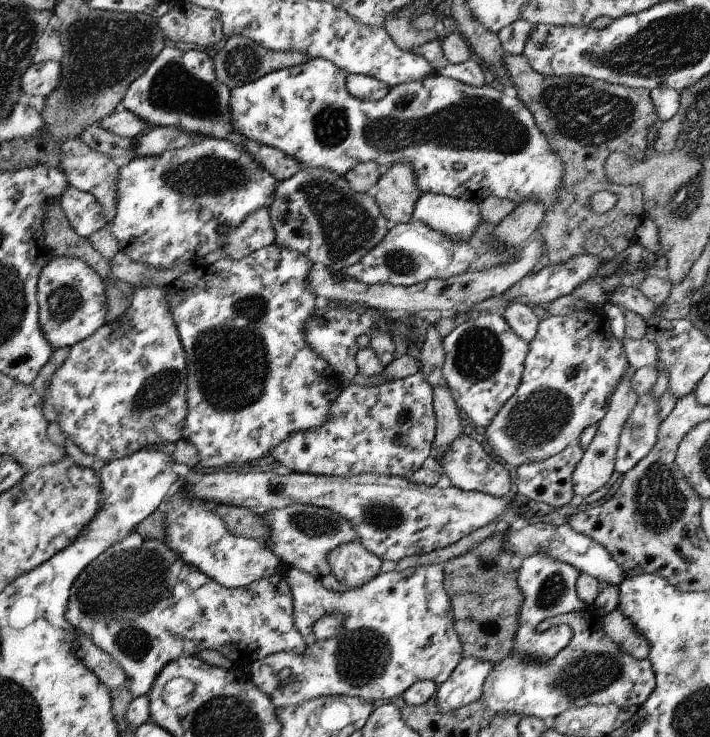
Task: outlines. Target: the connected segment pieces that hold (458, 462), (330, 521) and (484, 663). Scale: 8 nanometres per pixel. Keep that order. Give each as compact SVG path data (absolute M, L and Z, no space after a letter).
M462 434L452 442L446 451L441 460L441 467L454 487L465 491L480 491L497 497L511 496L511 469L507 465L504 466L500 462L492 460L493 455L490 456L488 453L489 451L486 452L482 444L468 437L468 435Z
M294 503L284 508L266 511L261 516L269 526L271 538L278 536L278 544L272 551L281 559L284 569L300 569L313 577L322 579L330 574L327 555L340 545L359 542L353 524L334 511L311 504Z
M463 657L458 666L438 686L436 694L438 711L451 711L478 701L483 696L483 686L496 666L492 661Z

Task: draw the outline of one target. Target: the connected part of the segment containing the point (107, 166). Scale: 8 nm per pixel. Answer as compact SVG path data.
M80 138L69 139L61 145L61 150L62 160L60 164L62 164L63 170L66 170L70 186L93 194L94 198L99 200L103 206L103 213L106 214L107 224L110 224L117 211L116 187L119 166L104 153L85 145Z

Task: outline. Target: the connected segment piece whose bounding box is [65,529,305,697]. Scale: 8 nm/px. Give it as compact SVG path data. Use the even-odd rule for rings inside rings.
M136 529L128 534L125 539L120 542L115 542L105 553L100 557L95 558L90 565L82 570L76 582L72 586L72 592L69 596L69 605L65 612L66 620L72 625L72 628L84 633L92 642L99 646L104 652L107 652L120 665L120 668L126 672L125 682L131 693L136 697L148 694L153 688L158 676L162 674L163 669L169 663L174 662L174 659L180 657L197 656L201 650L216 650L235 663L248 665L258 659L268 657L274 653L301 653L305 650L305 640L300 634L300 631L295 627L293 612L295 609L293 599L293 589L286 582L285 572L276 573L270 578L254 581L252 584L238 588L231 589L222 586L217 580L210 578L205 572L195 567L192 563L186 563L181 556L171 549L164 540L161 539L142 539Z

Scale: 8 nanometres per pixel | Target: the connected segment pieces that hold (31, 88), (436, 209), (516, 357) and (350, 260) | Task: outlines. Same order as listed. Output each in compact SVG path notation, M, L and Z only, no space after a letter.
M46 61L31 64L21 74L21 92L31 96L47 97L59 85L61 81L61 64L54 61Z
M422 193L413 208L413 220L450 235L454 240L471 237L482 221L479 205L461 197Z
M485 312L457 324L442 344L445 352L442 374L454 402L476 427L486 428L518 388L529 344L510 328L503 315Z
M326 169L300 170L277 186L269 215L275 232L275 244L303 254L314 266L321 265L341 271L362 260L388 234L390 223L380 212L376 199L367 193L357 193L345 177Z

